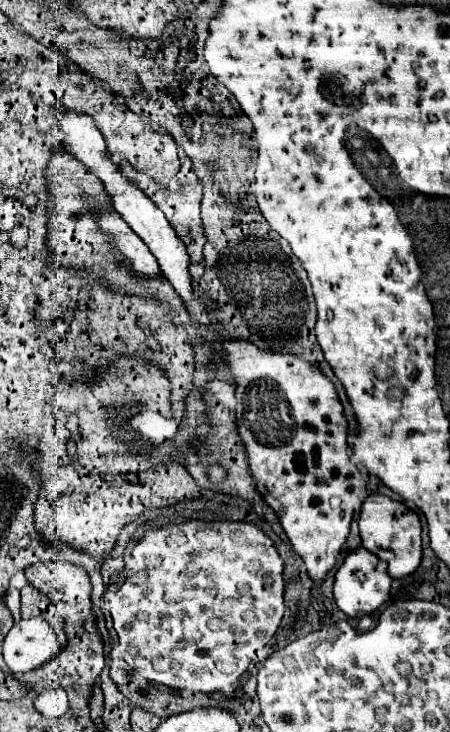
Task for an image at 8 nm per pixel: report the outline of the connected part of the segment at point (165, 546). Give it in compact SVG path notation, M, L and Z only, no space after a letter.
M190 521L190 523L182 523L182 525L172 525L172 527L162 527L156 529L148 535L144 535L140 541L132 541L126 551L124 551L124 563L126 567L119 569L119 566L110 566L108 561L106 572L112 575L115 571L121 571L118 583L112 583L104 597L102 597L102 611L106 621L106 628L112 637L112 665L114 667L124 667L130 671L140 673L144 679L152 681L152 683L162 683L166 687L172 689L186 689L186 691L202 691L202 693L214 693L218 691L218 687L224 687L230 681L230 673L234 675L234 669L238 665L250 665L274 639L278 625L282 621L284 615L284 579L282 579L282 569L284 569L284 561L280 559L278 551L274 549L272 541L254 525L250 523L198 523L198 521Z

